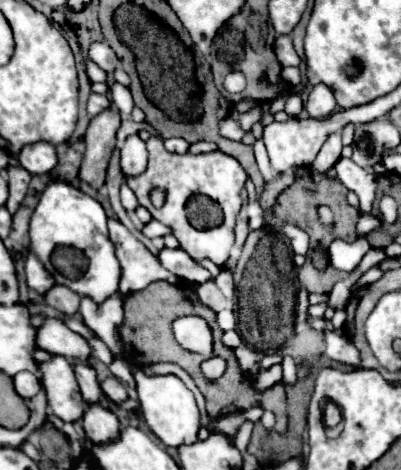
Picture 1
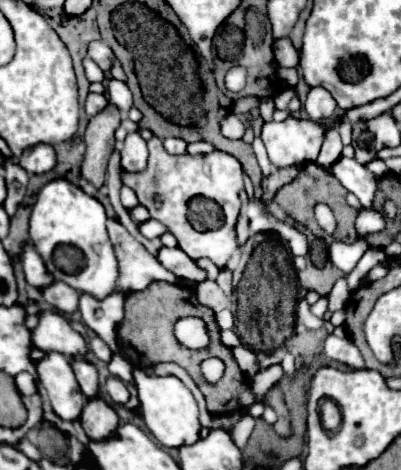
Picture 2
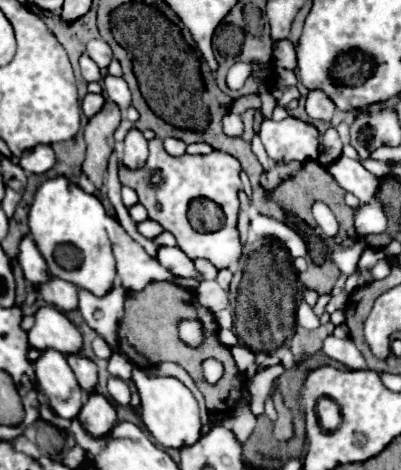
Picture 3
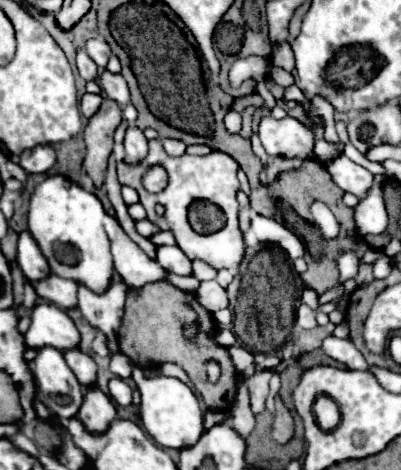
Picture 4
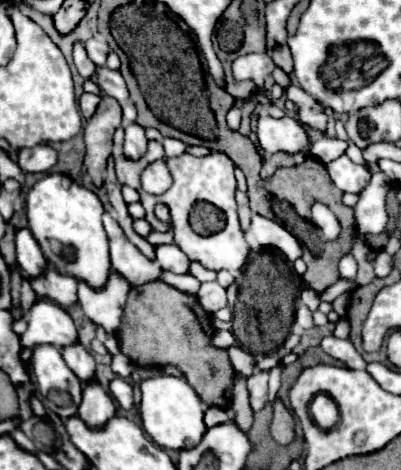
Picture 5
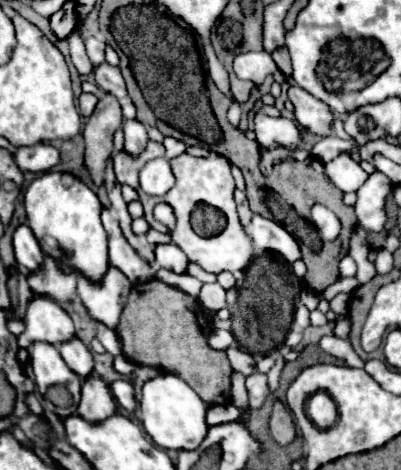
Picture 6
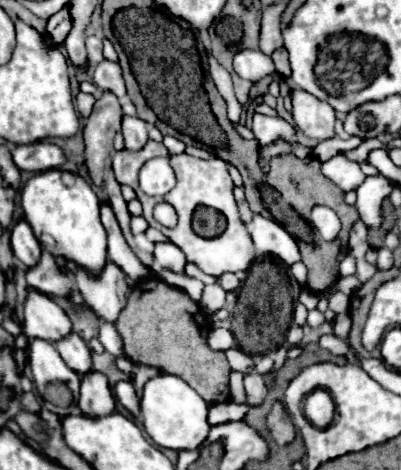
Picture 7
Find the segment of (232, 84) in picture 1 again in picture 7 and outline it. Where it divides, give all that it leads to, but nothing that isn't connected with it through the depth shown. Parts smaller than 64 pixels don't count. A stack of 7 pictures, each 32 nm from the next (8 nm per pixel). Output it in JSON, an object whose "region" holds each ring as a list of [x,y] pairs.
{"region":[[[242,50],[234,56],[234,70],[240,78],[250,82],[260,82],[264,76],[274,74],[274,64],[270,56],[258,50]]]}

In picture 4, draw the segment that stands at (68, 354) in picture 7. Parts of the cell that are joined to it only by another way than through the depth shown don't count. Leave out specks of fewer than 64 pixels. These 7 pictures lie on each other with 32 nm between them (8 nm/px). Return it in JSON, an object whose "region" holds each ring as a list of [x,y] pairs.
{"region":[[[74,348],[74,350],[66,350],[64,358],[82,386],[90,388],[96,384],[96,362],[88,354]]]}

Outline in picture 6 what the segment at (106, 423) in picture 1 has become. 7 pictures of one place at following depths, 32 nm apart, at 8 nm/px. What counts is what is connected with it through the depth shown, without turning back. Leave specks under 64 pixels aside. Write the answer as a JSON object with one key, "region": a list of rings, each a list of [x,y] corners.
{"region":[[[96,374],[88,376],[82,384],[82,400],[78,406],[78,414],[84,416],[84,420],[96,424],[100,420],[106,420],[116,412],[116,402],[110,394],[110,388],[104,384],[104,380]]]}

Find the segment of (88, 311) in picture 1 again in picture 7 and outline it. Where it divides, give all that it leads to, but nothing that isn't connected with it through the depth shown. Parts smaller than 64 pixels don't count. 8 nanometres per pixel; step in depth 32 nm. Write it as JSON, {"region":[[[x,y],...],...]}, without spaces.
{"region":[[[108,262],[106,268],[100,272],[100,276],[92,276],[86,270],[78,268],[76,270],[76,288],[84,300],[84,304],[102,320],[106,322],[116,322],[116,316],[122,312],[128,294],[134,288],[134,282],[128,280],[126,284],[124,272]]]}

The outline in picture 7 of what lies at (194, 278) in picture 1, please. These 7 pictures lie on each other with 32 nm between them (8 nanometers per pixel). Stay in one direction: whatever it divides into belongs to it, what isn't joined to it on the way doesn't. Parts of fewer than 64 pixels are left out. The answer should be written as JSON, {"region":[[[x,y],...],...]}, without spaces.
{"region":[[[160,242],[156,244],[156,250],[154,250],[154,258],[156,258],[156,264],[162,266],[162,268],[168,268],[172,272],[184,272],[184,266],[186,266],[186,256],[184,252],[172,244],[172,242]]]}

